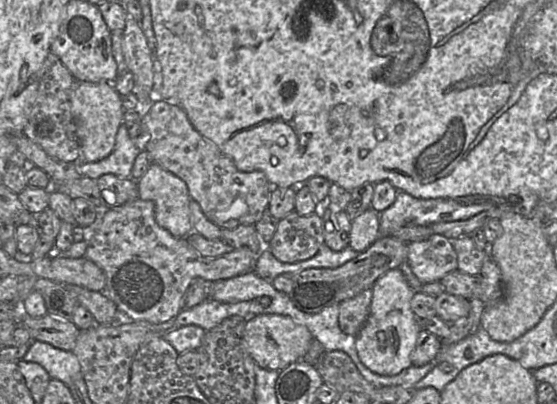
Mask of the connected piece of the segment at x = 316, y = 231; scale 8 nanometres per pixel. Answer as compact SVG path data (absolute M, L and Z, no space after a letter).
M291 211L279 220L267 247L284 263L296 263L312 257L324 243L323 220L314 212L307 216Z

